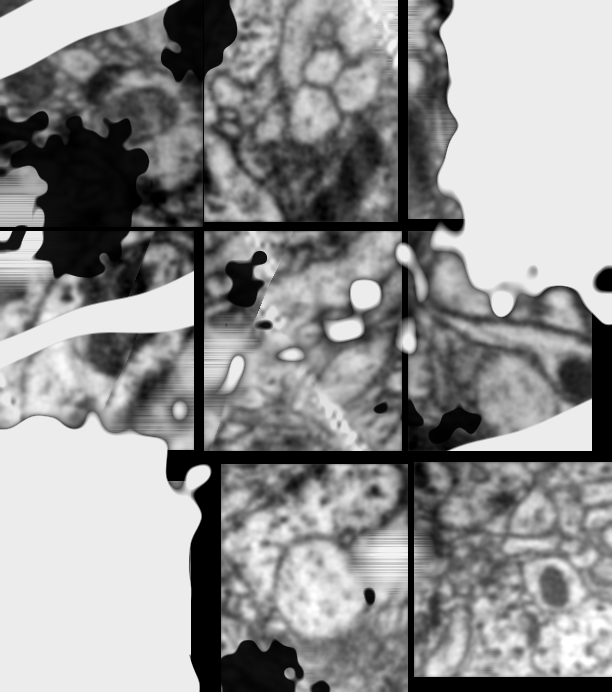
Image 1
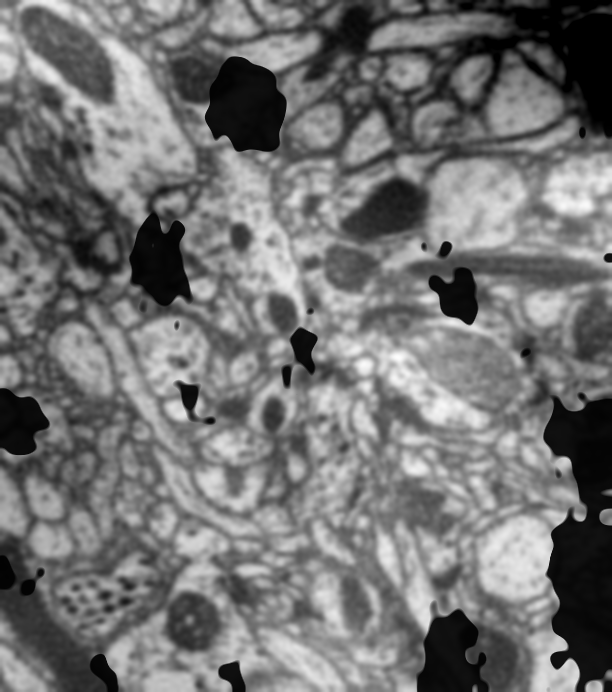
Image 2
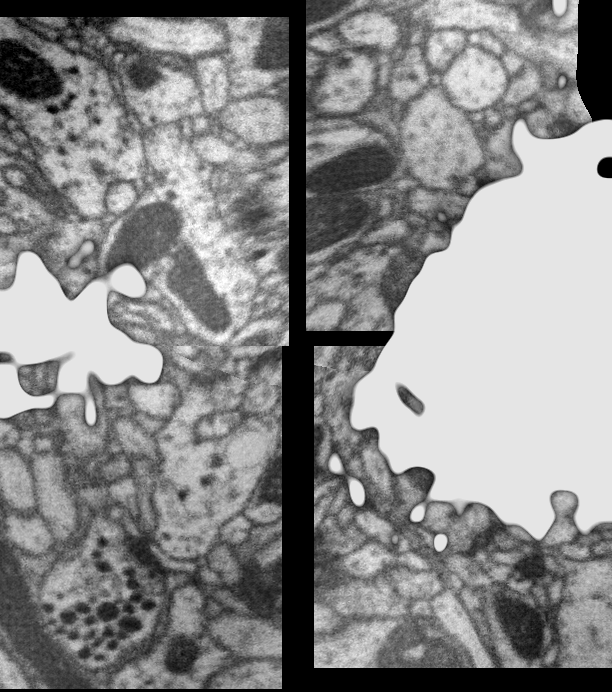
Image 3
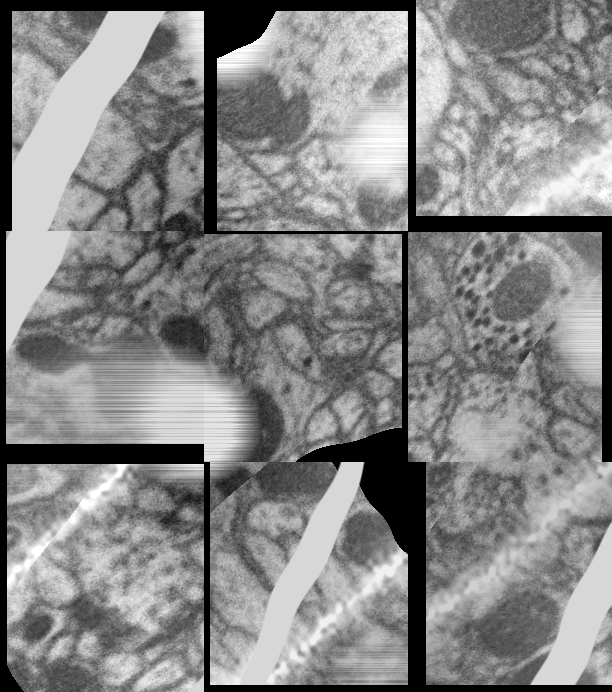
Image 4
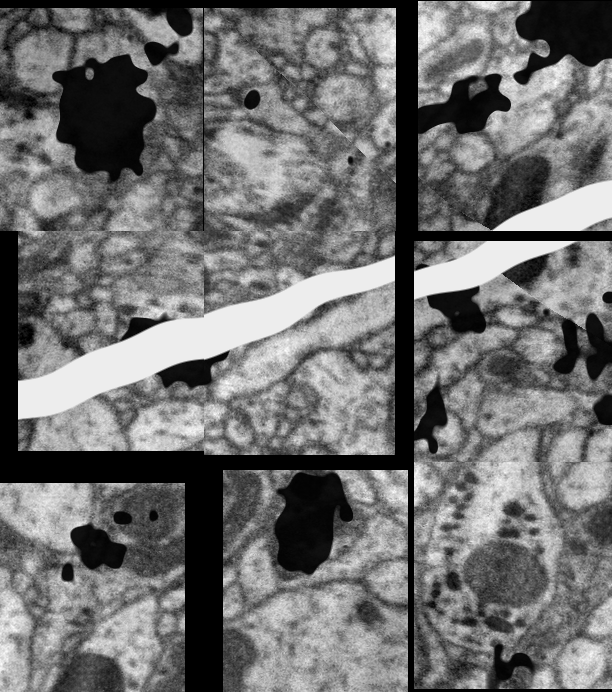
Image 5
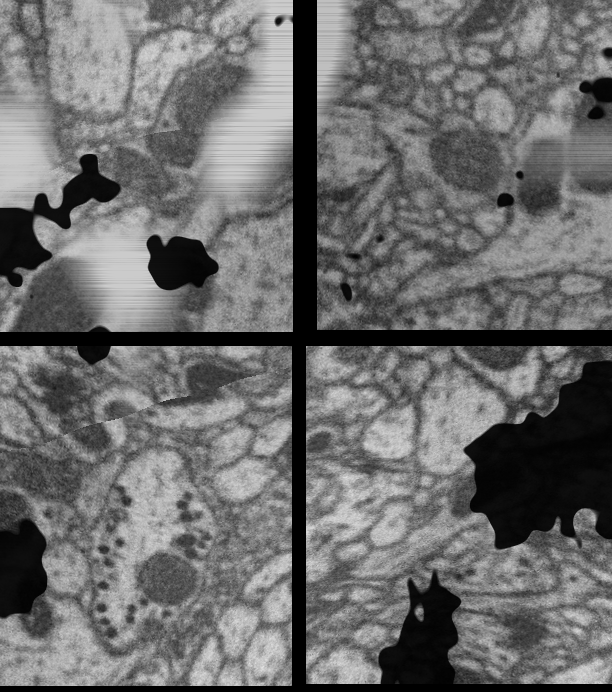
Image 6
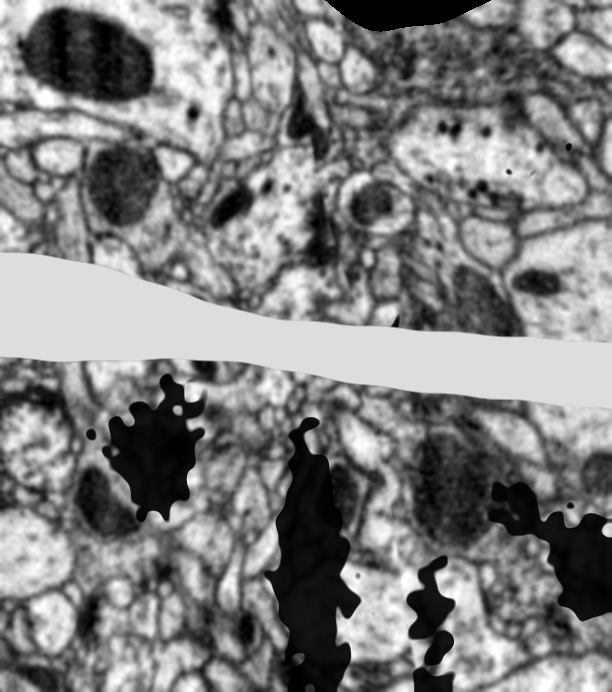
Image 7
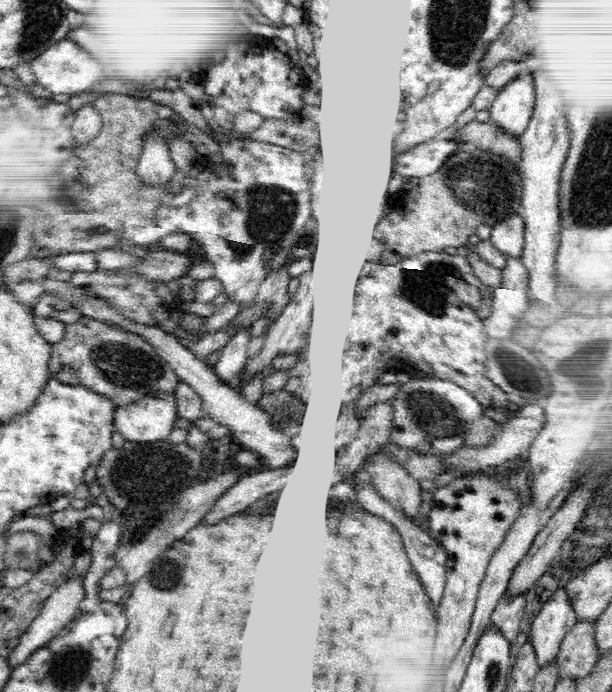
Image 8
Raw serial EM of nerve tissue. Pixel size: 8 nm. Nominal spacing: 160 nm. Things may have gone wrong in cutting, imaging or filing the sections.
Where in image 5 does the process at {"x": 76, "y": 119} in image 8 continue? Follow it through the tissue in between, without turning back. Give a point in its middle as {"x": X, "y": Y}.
{"x": 51, "y": 200}

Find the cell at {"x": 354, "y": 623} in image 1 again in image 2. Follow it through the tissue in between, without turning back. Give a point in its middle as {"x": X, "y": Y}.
{"x": 517, "y": 560}

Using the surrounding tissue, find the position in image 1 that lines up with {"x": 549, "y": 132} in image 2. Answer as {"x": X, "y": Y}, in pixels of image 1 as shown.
{"x": 442, "y": 304}

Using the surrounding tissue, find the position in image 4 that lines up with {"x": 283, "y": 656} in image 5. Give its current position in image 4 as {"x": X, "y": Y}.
{"x": 321, "y": 99}

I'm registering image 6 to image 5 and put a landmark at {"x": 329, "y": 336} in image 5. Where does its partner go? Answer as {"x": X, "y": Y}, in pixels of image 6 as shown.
{"x": 382, "y": 322}

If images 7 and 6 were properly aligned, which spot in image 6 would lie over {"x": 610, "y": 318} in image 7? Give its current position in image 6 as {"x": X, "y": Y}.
{"x": 283, "y": 294}

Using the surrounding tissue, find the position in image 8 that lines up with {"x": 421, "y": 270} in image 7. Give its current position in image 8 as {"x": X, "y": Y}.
{"x": 344, "y": 453}

